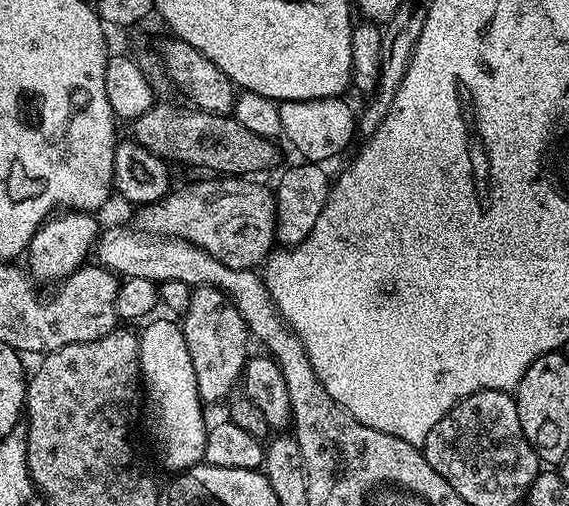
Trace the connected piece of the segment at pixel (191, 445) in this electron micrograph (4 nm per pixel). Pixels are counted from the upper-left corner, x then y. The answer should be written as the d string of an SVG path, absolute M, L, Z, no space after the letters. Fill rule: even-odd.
M152 317L144 325L148 326L143 334L138 335L141 390L145 398L147 394L147 414L151 417L151 434L155 437L159 458L171 472L182 472L203 462L209 422L203 419L205 403L199 397L183 327L170 317L159 317Z

